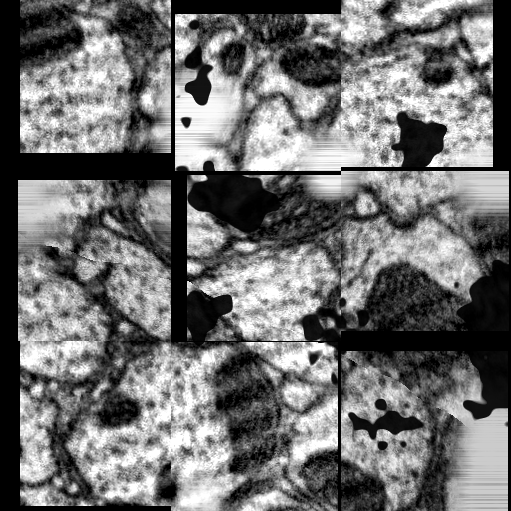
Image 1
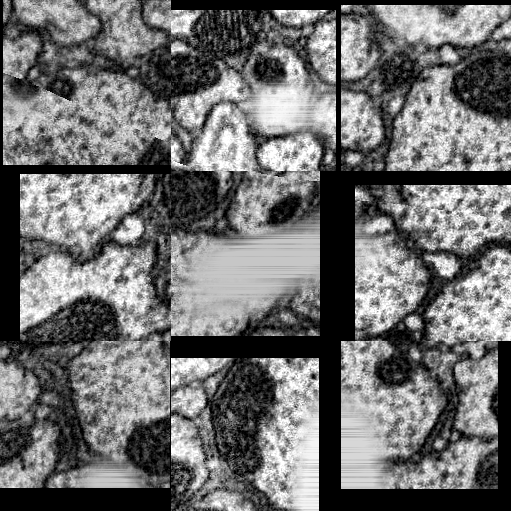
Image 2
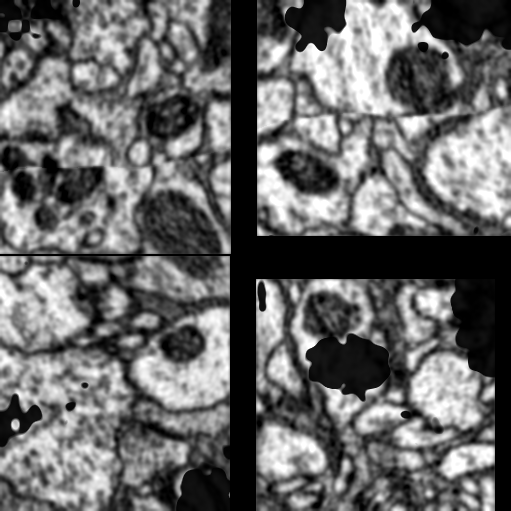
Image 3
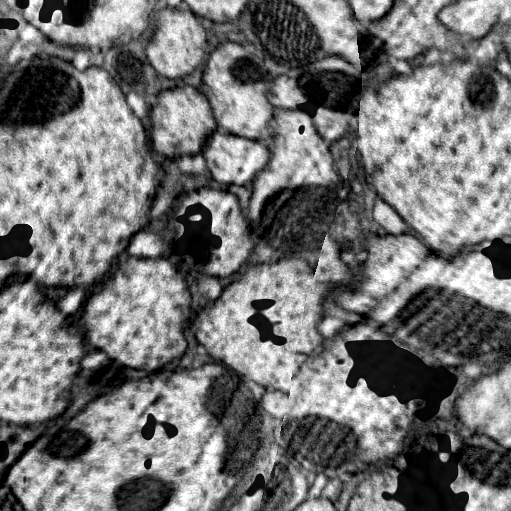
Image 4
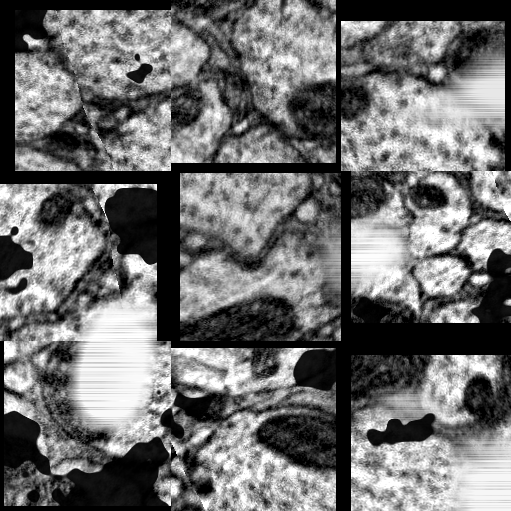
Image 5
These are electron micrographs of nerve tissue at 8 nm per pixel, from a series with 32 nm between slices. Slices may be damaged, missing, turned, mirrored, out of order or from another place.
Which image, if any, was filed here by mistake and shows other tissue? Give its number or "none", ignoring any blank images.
3

